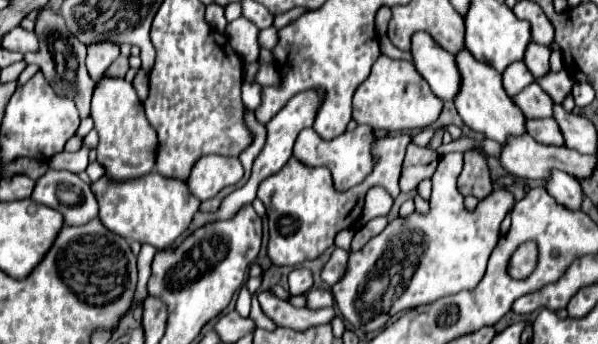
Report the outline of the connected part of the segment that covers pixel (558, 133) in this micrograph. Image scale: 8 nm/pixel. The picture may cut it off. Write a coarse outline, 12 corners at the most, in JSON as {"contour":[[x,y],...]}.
{"contour":[[554,118],[528,120],[528,134],[540,144],[564,146]]}

